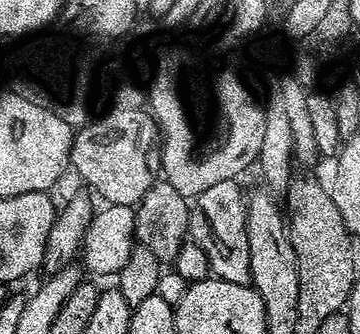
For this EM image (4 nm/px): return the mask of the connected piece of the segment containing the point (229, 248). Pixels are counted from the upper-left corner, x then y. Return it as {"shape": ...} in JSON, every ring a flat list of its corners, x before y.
{"shape":[[236,180,224,181,223,183,215,183,212,187,207,187,207,191,203,191,195,198,195,205,201,208,201,217,205,220,205,225,209,229,205,229,201,234,195,237,197,245,203,247,203,251,207,251,207,259,209,260,210,274,218,281,226,281,227,283,239,283,240,285,248,285,251,282,251,251,249,250,249,210,247,208,246,190,241,190,237,186]]}

